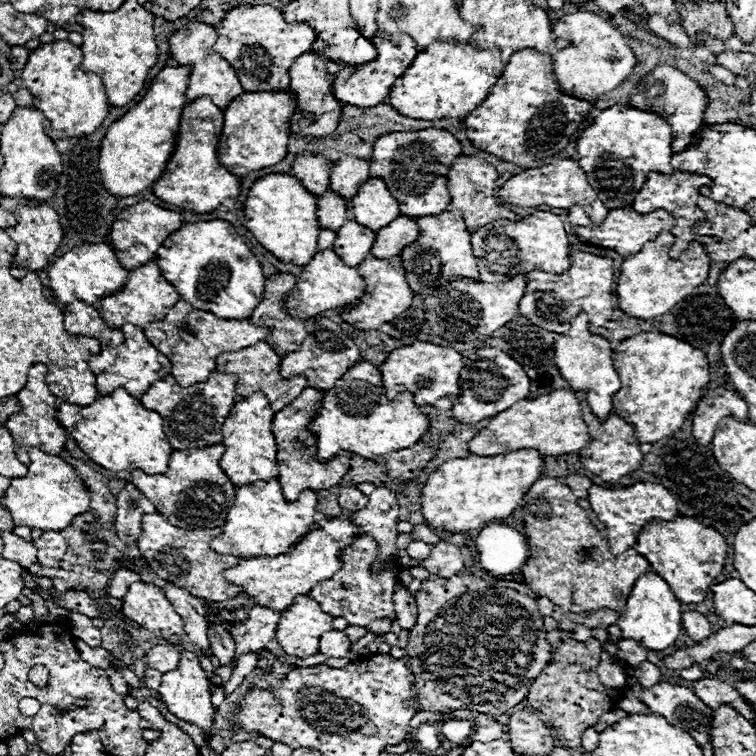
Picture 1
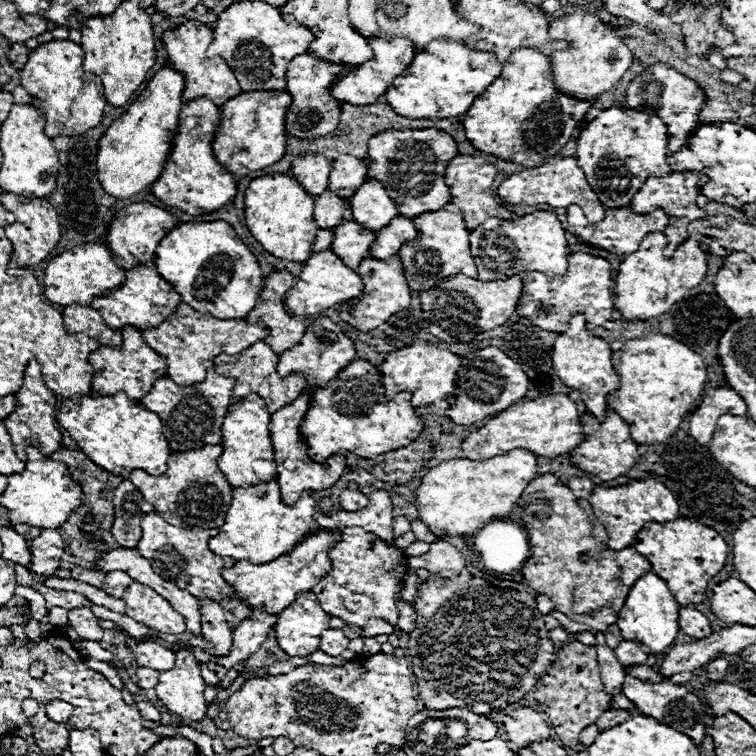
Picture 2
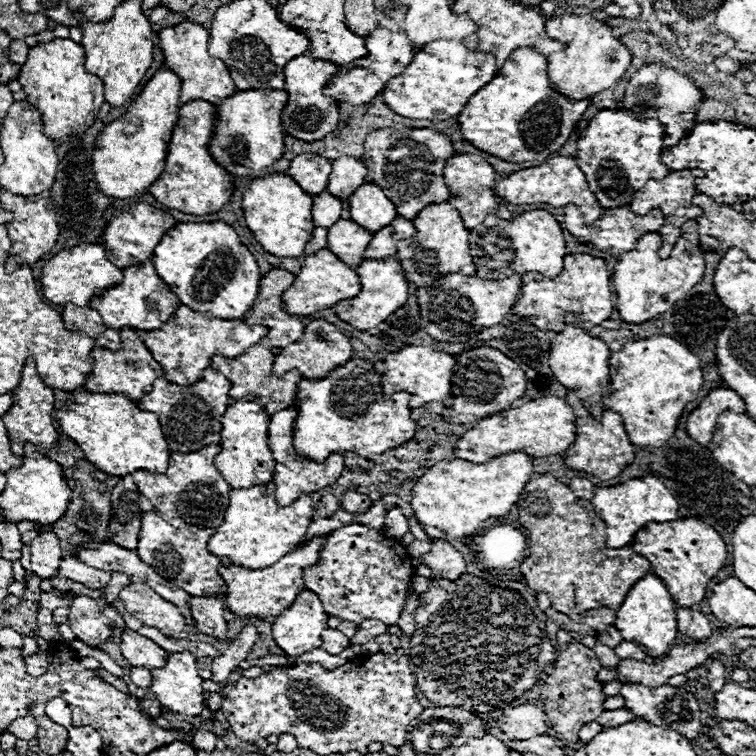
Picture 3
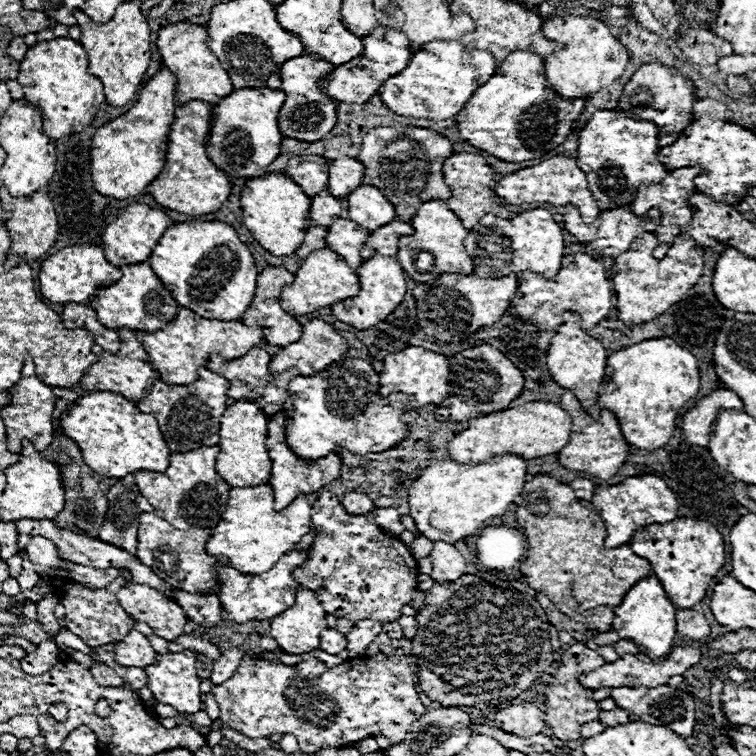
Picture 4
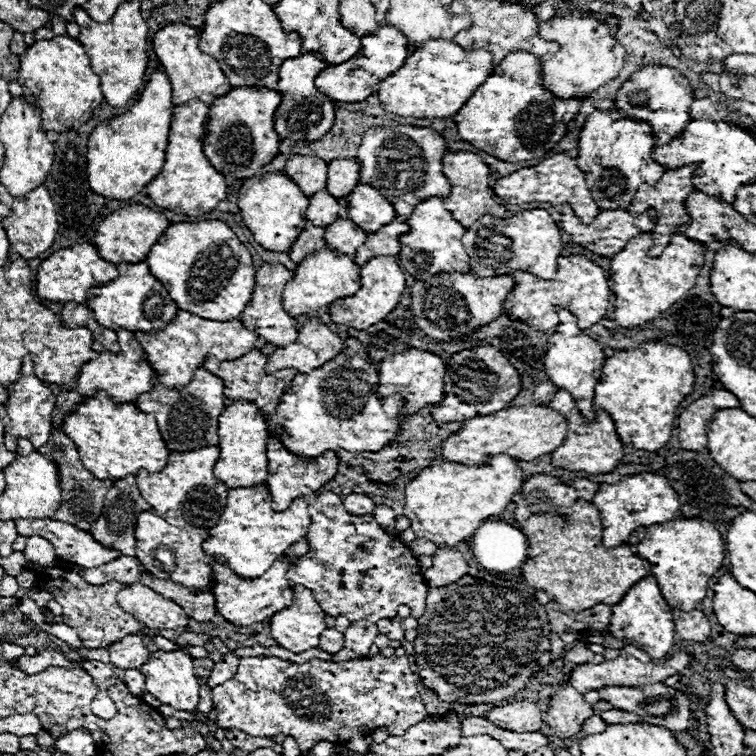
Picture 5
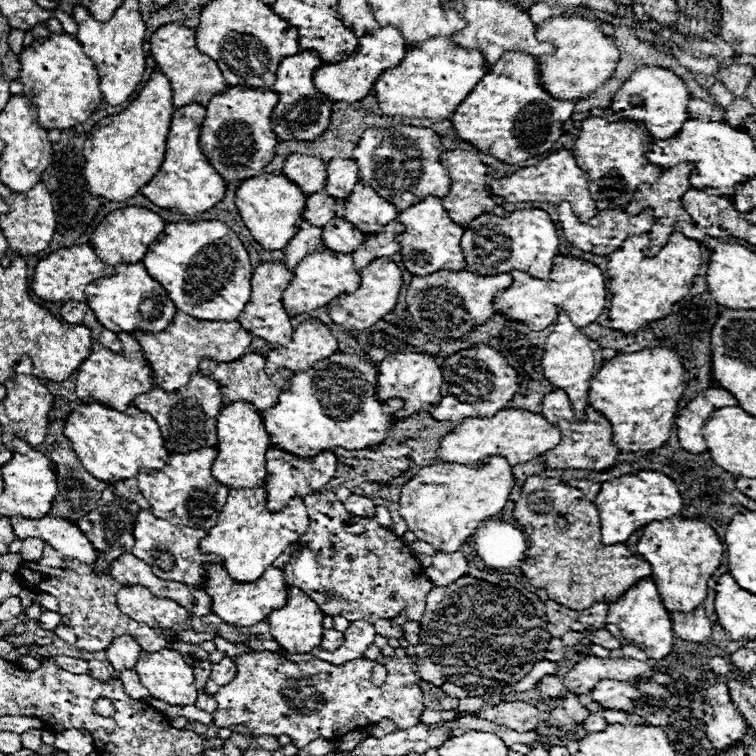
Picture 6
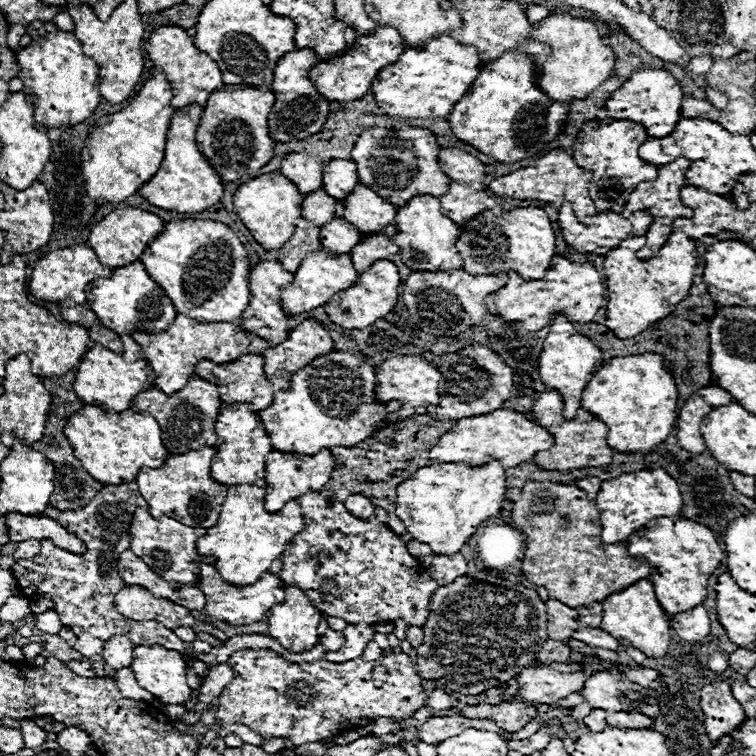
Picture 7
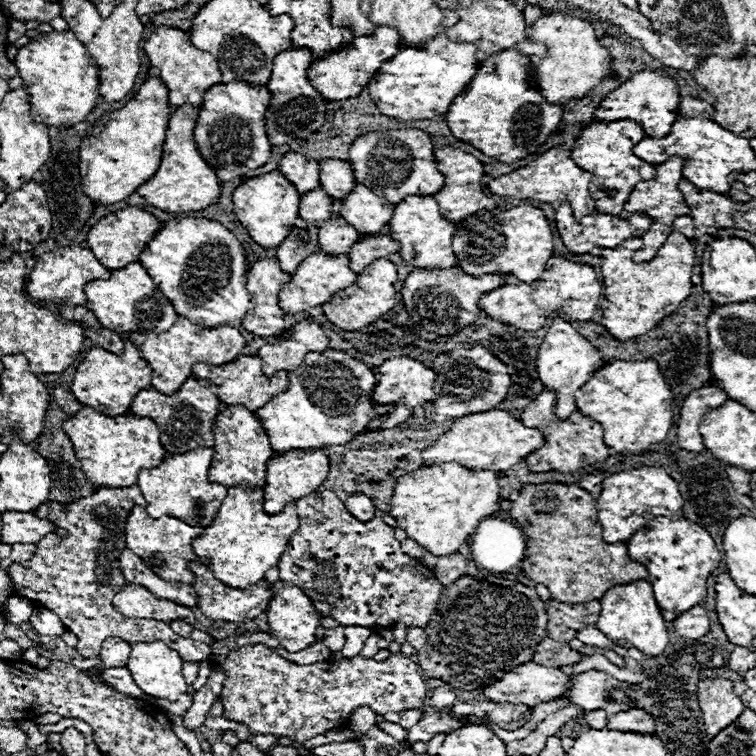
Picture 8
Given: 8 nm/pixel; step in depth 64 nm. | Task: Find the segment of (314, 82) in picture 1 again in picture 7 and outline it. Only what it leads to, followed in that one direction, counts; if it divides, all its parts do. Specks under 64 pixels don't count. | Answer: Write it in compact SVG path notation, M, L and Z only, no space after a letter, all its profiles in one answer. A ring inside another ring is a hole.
M308 48L288 52L276 62L276 80L270 88L272 92L276 92L276 102L268 114L268 130L274 142L304 140L304 136L312 136L312 132L320 132L320 128L324 126L330 102L322 94L318 94L308 78L308 70L316 62L316 56Z

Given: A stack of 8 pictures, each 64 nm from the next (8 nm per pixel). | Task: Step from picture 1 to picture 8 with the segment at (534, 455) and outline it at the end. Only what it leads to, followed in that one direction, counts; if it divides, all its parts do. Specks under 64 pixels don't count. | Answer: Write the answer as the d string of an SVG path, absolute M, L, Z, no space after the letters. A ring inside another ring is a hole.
M456 462L438 466L422 466L406 476L400 476L392 502L390 516L398 520L398 526L424 546L434 556L448 556L456 552L476 530L480 520L486 520L498 510L500 486L498 474L492 470L472 472Z

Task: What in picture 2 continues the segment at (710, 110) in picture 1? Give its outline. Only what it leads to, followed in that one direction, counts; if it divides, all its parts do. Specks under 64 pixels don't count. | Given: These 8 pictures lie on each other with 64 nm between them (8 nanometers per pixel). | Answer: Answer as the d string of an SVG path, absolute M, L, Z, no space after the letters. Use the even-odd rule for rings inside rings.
M706 100L704 108L698 114L700 122L736 122L738 114L720 100Z

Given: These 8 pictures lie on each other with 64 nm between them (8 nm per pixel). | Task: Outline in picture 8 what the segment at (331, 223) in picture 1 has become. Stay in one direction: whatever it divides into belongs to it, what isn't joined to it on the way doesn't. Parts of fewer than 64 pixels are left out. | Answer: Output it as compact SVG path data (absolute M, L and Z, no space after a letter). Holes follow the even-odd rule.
M322 188L306 192L300 196L298 216L314 226L320 226L324 220L332 218L332 202L334 202L334 198L330 198L326 192L322 192Z

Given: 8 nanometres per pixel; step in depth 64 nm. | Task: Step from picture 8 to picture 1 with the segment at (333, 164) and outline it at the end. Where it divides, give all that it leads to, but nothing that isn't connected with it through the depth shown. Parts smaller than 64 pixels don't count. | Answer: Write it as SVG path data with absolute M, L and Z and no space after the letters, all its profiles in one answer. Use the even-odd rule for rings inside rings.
M342 156L334 166L330 174L330 190L340 194L342 198L350 200L356 196L358 188L370 178L368 176L368 160L354 158L354 156Z

